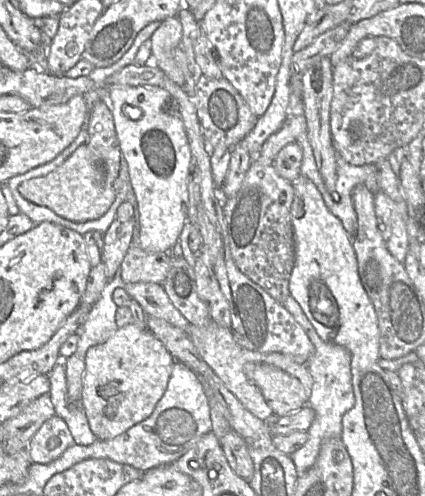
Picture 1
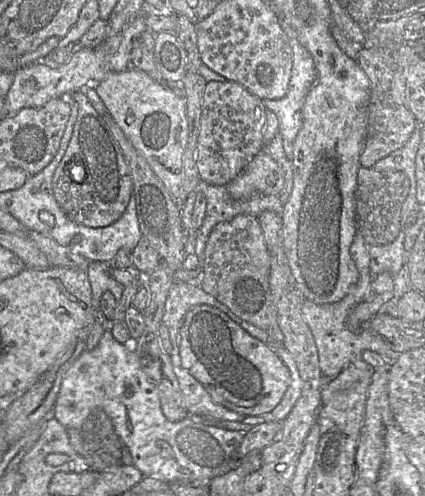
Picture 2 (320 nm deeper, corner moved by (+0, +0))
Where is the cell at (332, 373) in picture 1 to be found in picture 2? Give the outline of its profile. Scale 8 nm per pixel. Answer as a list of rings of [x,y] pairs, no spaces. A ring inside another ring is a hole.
[[[358,232],[350,246],[350,255],[359,272],[359,280],[355,287],[338,302],[316,304],[312,301],[305,301],[301,308],[303,319],[311,329],[316,343],[321,373],[327,380],[334,379],[352,362],[362,360],[362,353],[365,350],[372,350],[380,354],[388,363],[391,363],[399,355],[395,354],[382,338],[374,334],[368,325],[355,332],[347,326],[347,317],[350,311],[364,301],[372,281],[368,245]]]

